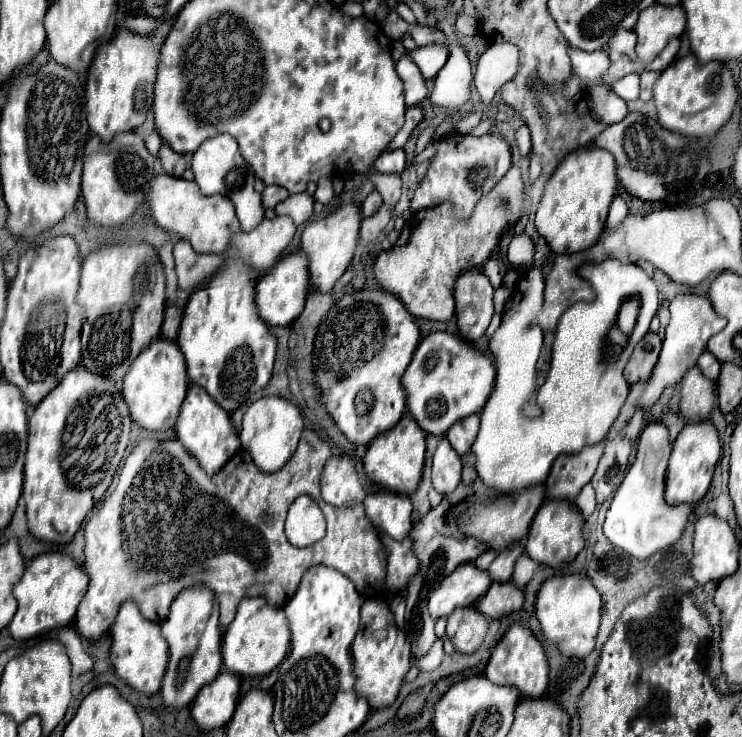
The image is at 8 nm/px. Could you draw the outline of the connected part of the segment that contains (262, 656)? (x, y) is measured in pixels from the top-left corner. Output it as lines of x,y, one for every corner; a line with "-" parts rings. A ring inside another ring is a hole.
262,596
244,598
238,606
236,618
226,628
222,640
224,668
240,676
266,676
284,660
288,650
290,650
290,632
284,610
270,606

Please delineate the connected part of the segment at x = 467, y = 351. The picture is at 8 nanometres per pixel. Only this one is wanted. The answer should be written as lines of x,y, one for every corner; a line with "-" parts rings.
448,332
428,334
416,348
410,366
402,376
402,386
408,394
408,410
422,430
440,436
464,416
484,408
494,388
496,368
488,356
478,352
470,342

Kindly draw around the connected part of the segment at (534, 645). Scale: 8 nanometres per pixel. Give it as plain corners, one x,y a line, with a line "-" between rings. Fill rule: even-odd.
520,624
510,626
510,630
496,644
488,664
486,678
494,684
510,684
516,686
524,698
540,698
548,688
548,660
542,644
534,638
532,630

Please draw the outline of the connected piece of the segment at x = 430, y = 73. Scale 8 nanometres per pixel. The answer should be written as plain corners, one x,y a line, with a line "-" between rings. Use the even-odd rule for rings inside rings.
440,44
420,46
416,50
410,50
408,54
418,64
420,72
426,80
432,80
448,60
448,48
440,46

